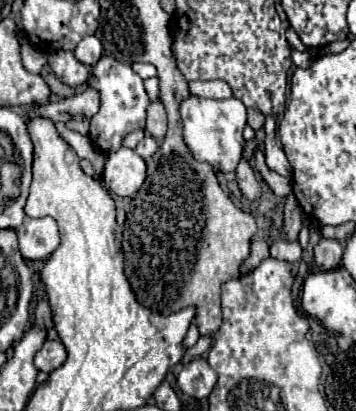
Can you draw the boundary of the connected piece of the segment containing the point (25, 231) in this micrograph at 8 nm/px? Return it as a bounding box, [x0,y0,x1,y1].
[18,218,60,260]

